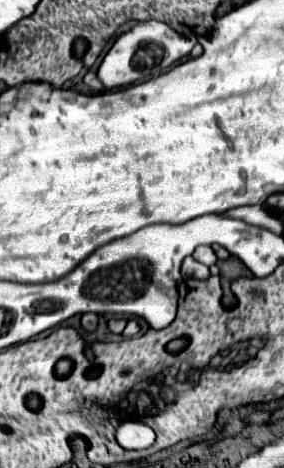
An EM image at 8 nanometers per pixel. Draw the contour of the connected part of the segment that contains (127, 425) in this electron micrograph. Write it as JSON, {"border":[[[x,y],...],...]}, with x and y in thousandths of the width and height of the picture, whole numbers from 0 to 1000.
{"border":[[[433,893],[433,906],[412,919],[412,944],[440,962],[511,962],[546,949],[546,923],[489,897]]]}

